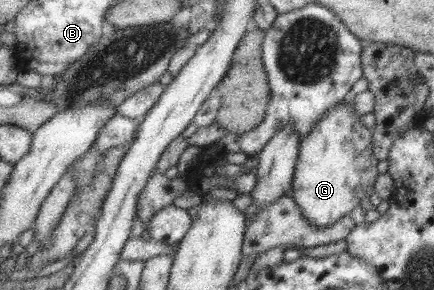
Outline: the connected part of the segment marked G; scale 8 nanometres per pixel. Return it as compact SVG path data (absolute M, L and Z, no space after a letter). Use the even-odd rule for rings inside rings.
M345 101L325 113L314 129L304 139L300 139L298 157L292 174L290 197L300 210L301 216L314 227L326 229L341 217L349 214L361 199L368 198L373 192L377 159L372 153L371 130L360 123L360 115L356 115Z

